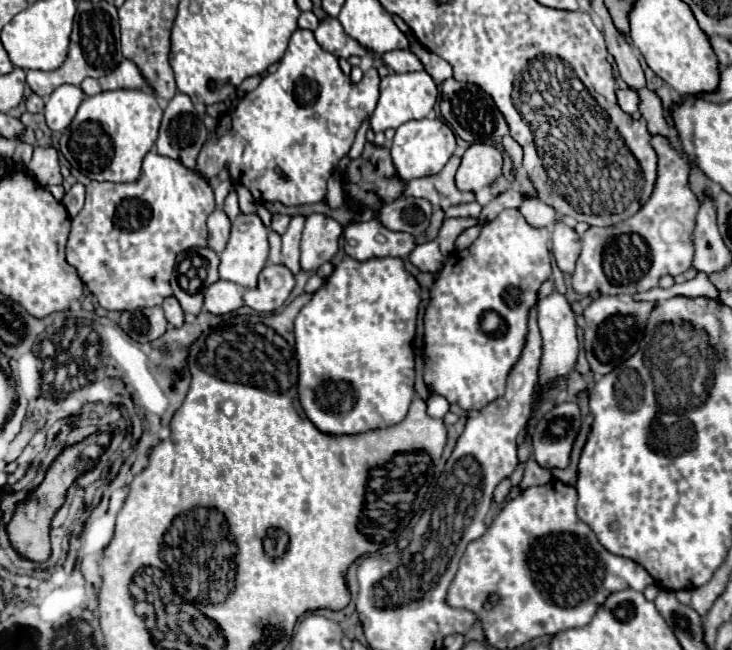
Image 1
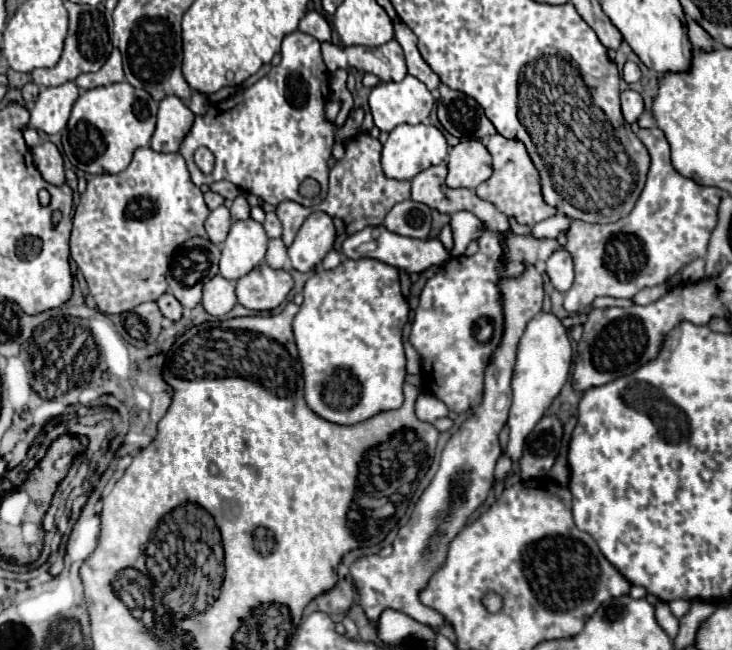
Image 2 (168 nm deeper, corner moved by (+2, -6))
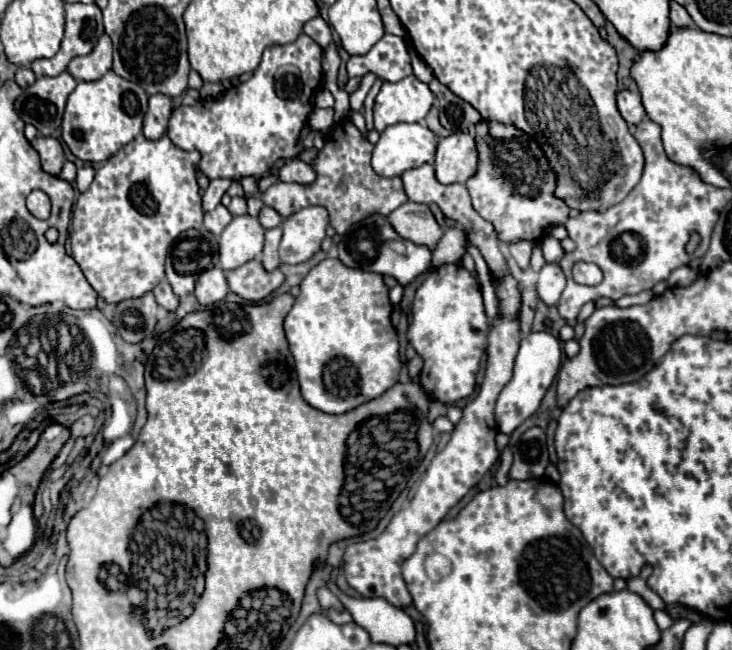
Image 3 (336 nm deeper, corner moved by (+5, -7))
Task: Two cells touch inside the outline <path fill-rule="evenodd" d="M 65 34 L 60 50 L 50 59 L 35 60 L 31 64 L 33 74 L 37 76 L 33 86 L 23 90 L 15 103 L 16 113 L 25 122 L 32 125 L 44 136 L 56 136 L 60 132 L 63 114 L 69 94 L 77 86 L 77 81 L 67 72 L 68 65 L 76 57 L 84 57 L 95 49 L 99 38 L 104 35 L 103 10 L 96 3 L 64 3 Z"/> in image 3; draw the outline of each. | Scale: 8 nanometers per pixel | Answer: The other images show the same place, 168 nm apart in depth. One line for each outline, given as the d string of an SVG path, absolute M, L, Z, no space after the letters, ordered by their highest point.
M64 3L65 9L65 34L62 38L60 50L50 59L35 60L31 70L37 77L55 77L67 72L68 65L76 57L84 57L95 49L99 38L104 35L103 10L96 3Z
M69 72L55 77L37 77L33 86L23 90L15 103L16 113L44 136L56 136L60 132L63 114L69 94L77 81Z

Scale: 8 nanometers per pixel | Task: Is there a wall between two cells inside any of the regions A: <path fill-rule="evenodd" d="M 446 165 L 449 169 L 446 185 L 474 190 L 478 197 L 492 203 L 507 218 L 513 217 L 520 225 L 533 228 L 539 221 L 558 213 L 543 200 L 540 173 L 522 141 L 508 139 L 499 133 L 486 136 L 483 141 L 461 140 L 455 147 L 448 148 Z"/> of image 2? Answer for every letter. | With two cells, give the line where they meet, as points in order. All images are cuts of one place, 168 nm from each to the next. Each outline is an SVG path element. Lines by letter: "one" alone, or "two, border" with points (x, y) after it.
A: two, border (483, 141), (491, 157), (492, 172), (473, 189)

